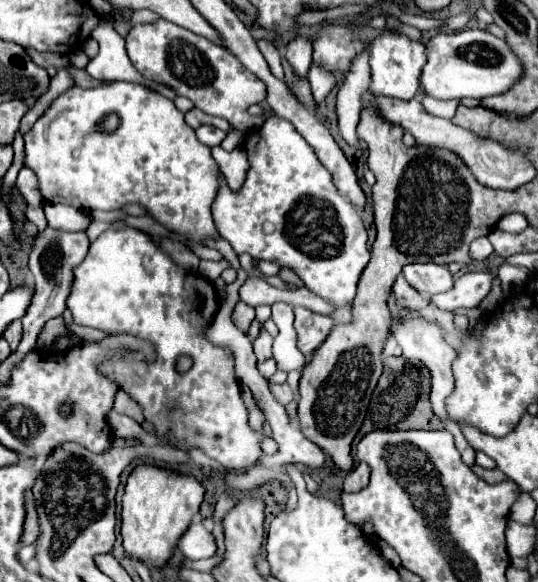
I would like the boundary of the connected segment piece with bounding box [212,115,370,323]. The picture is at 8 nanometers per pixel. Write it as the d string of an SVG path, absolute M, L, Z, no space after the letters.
M272 115L258 131L246 135L244 149L248 151L248 161L252 167L242 189L234 193L223 177L219 178L218 195L212 203L216 231L232 245L238 255L250 253L254 259L278 261L282 267L292 267L312 293L336 305L336 323L350 323L352 313L346 309L346 303L356 297L360 273L370 261L370 251L366 247L368 237L360 219L360 211L338 193L336 185L332 183L332 175L318 161L312 147L304 141L292 123Z

